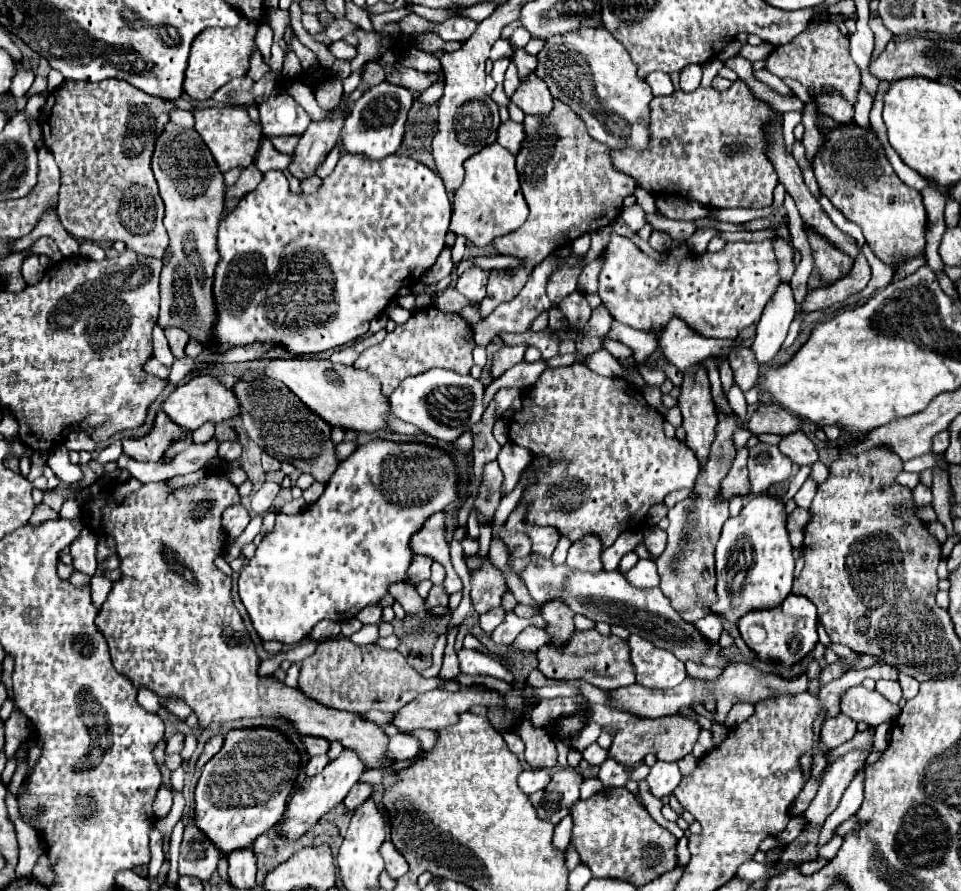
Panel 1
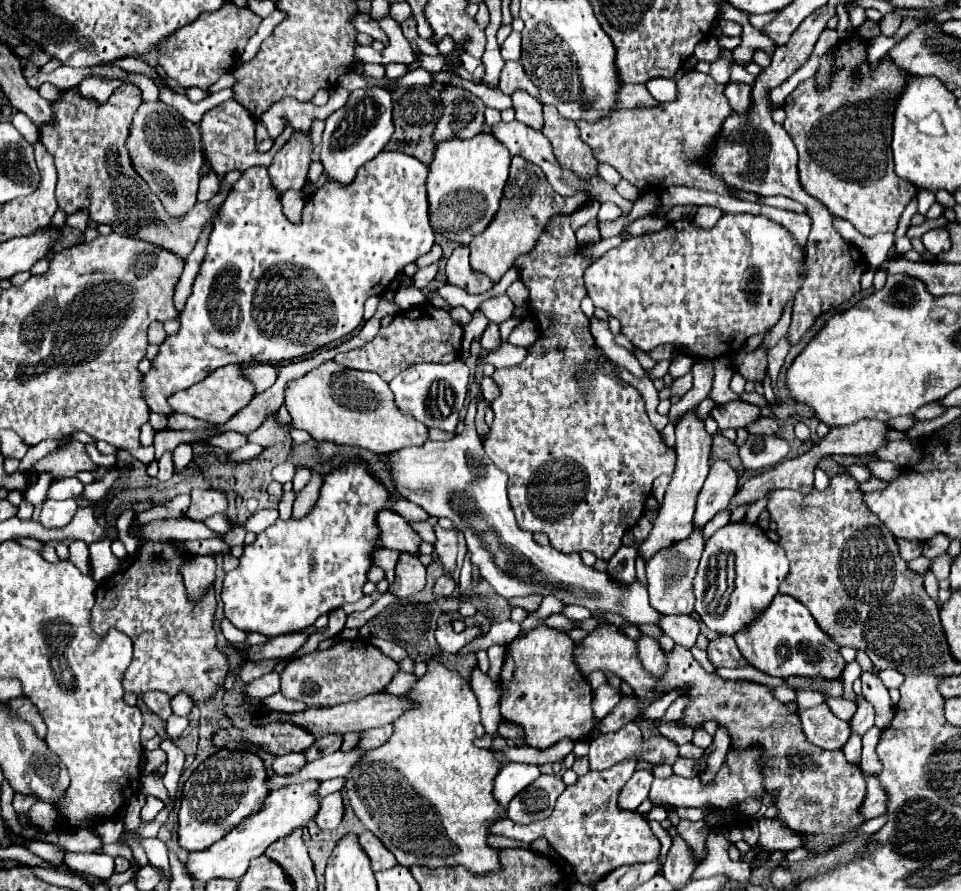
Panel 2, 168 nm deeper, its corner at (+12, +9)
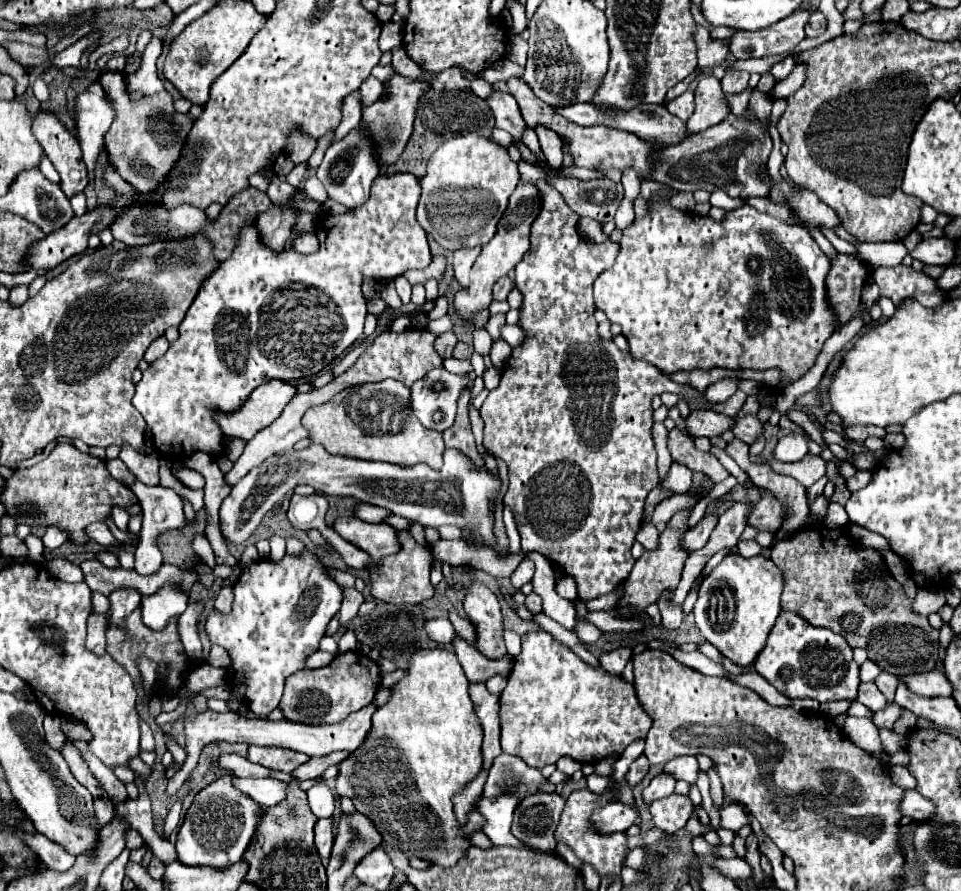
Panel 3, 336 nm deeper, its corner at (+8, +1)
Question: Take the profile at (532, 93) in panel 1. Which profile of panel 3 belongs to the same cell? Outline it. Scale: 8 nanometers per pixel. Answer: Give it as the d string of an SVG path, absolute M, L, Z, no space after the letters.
M540 127L536 135L546 155L546 163L554 169L560 169L562 167L562 141L558 139L558 135L554 135L554 131L546 131L546 127Z

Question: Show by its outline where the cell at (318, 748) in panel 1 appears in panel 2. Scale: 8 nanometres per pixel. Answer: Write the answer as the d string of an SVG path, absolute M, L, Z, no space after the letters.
M266 723L266 725L250 725L246 729L230 729L230 735L226 729L218 731L212 735L212 745L214 747L222 747L226 745L228 739L248 739L250 743L256 743L260 747L264 747L266 751L274 753L274 755L286 755L292 751L304 751L308 749L316 737L306 731L304 727L298 727L294 723Z

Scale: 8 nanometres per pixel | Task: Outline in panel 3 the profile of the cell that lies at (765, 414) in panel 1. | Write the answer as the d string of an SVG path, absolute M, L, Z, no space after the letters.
M692 411L686 419L686 431L692 437L718 437L724 431L730 431L730 423L734 423L732 417L726 417L722 413L714 411Z

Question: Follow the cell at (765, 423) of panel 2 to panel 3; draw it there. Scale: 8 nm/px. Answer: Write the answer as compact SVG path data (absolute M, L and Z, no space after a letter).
M752 415L736 417L736 419L734 419L734 425L732 425L732 433L734 433L734 437L742 439L742 441L748 443L748 445L754 443L756 437L758 437L762 431L764 431L762 423L760 423L756 417L752 417Z

